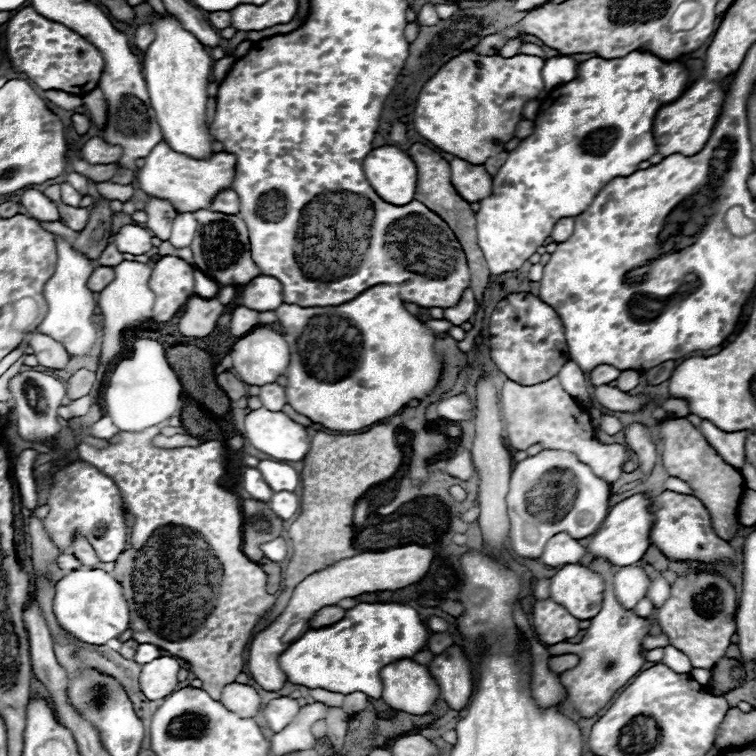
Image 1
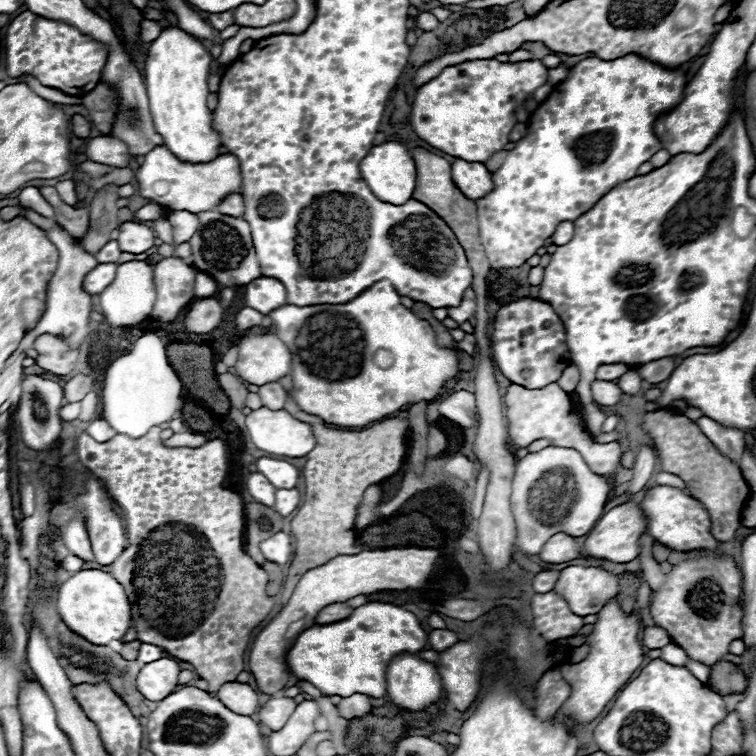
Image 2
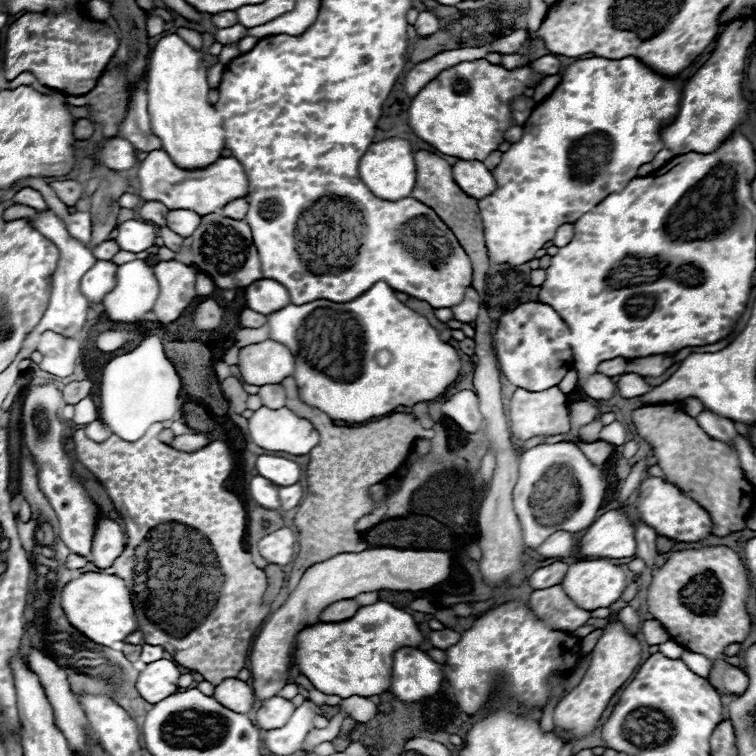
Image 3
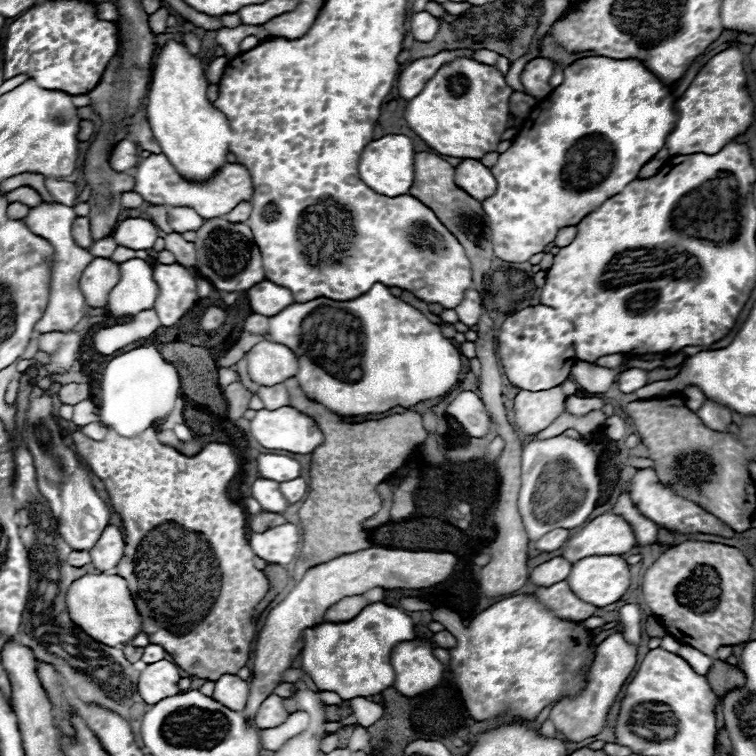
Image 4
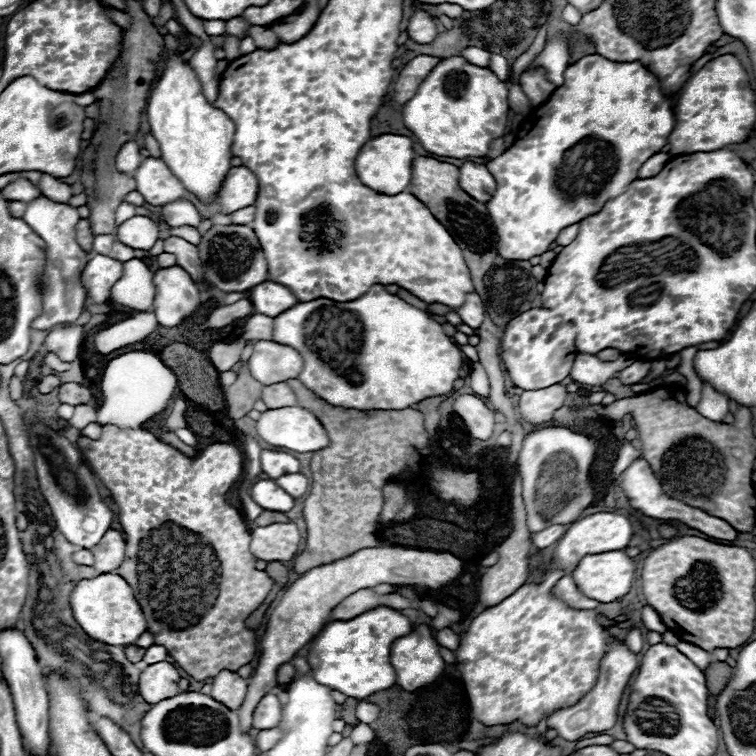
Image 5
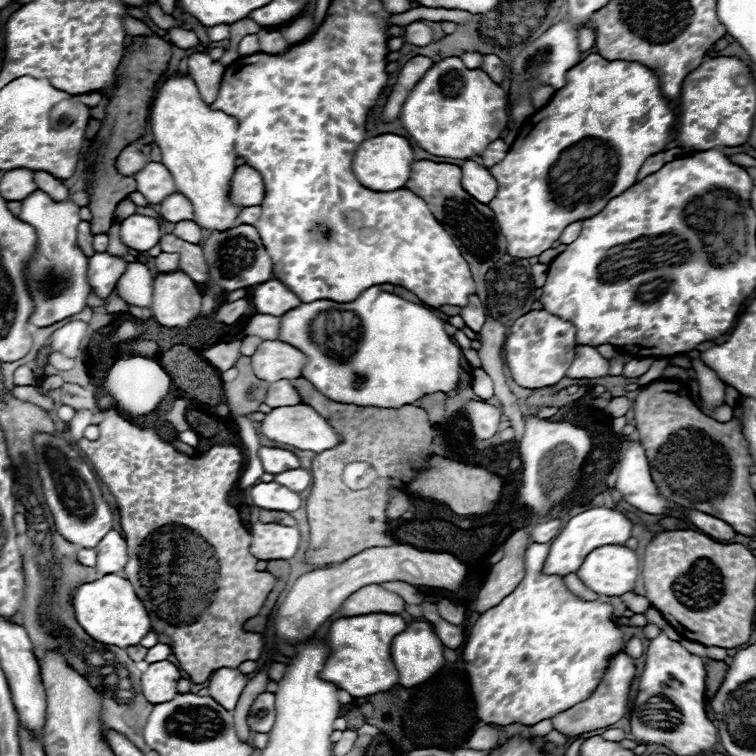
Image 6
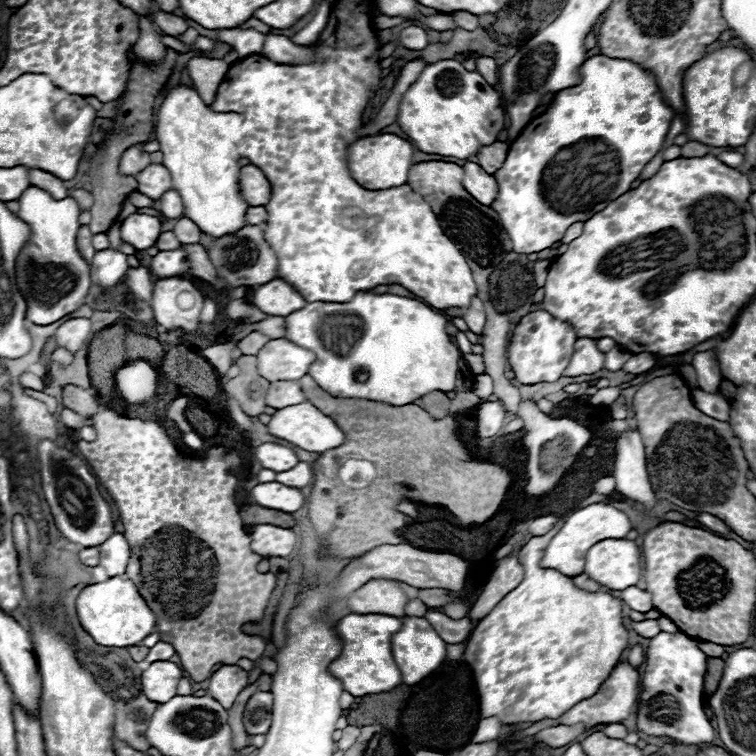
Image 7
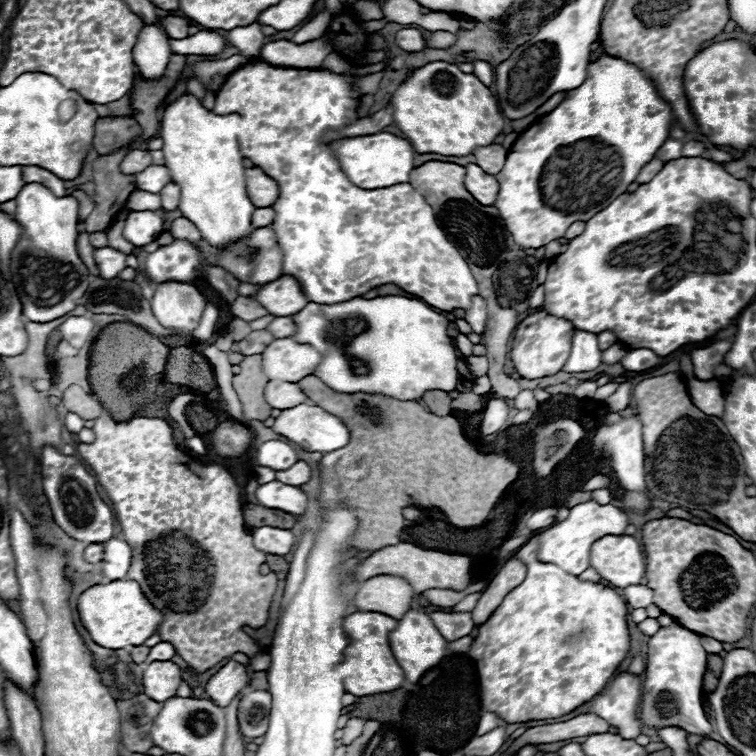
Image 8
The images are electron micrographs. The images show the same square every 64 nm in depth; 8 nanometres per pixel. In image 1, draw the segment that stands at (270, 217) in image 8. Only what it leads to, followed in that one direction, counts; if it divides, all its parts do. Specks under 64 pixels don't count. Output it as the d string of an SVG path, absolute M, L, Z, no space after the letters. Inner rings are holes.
M226 190L214 198L214 204L210 208L214 212L222 212L222 214L238 214L240 212L240 198L234 190Z

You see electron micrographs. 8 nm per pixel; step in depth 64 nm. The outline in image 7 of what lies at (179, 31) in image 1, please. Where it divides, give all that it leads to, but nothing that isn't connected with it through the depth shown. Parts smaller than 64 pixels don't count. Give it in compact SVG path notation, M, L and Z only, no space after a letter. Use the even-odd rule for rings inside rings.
M186 86L172 88L156 112L154 134L164 154L164 166L172 176L174 188L184 202L184 216L190 218L204 234L222 238L244 228L250 204L240 194L240 154L236 132L242 116L236 112L212 112L196 90Z

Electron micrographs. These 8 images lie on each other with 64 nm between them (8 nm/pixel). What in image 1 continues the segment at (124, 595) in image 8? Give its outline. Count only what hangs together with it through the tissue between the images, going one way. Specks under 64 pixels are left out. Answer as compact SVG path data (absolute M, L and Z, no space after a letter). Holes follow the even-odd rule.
M80 568L66 574L60 582L56 582L54 596L54 614L58 624L76 636L82 642L102 646L112 638L118 638L130 624L130 608L124 598L122 586L104 570L88 570Z

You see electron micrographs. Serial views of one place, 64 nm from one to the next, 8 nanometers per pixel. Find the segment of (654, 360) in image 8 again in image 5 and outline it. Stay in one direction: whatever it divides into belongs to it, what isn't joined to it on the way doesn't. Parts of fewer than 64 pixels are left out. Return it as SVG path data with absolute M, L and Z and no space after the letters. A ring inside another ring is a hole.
M636 360L628 368L624 368L618 374L618 378L622 380L622 384L638 384L638 382L642 382L648 376L648 372L650 372L650 362L638 362Z

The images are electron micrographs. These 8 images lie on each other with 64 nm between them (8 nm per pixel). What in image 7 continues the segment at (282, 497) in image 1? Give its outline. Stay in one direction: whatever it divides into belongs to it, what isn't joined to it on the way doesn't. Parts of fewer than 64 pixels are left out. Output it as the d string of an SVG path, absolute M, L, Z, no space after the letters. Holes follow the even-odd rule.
M298 462L294 468L286 472L278 472L276 480L280 484L290 484L292 488L304 488L312 482L312 468L306 462Z

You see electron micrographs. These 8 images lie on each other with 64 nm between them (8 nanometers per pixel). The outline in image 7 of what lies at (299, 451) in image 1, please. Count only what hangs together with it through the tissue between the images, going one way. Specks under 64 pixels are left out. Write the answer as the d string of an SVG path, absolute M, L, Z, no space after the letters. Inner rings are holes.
M310 402L276 410L268 424L268 432L302 450L318 454L338 448L346 440L346 434L338 428L338 424Z

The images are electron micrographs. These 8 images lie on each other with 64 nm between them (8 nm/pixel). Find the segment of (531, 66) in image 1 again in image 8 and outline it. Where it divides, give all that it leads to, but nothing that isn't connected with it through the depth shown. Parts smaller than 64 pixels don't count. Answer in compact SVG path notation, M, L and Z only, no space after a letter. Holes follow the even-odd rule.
M428 62L412 72L408 80L404 80L394 94L390 96L390 104L394 108L394 124L402 130L406 140L418 154L442 154L442 156L466 156L472 154L478 146L488 146L504 128L504 116L500 114L498 102L490 88L486 88L474 74L464 74L456 64L448 62Z

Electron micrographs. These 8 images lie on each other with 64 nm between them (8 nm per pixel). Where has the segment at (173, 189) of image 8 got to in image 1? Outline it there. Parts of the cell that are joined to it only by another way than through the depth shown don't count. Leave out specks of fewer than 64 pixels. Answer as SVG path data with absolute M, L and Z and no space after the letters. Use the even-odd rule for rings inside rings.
M178 212L174 222L172 222L172 236L170 236L170 244L174 248L184 248L190 244L190 240L194 238L196 232L196 218L192 212Z

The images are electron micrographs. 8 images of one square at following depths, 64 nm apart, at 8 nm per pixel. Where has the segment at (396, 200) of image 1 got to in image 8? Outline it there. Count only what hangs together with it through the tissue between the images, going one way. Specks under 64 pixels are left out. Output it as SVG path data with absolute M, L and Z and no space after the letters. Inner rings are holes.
M388 132L342 138L332 142L332 152L340 162L340 168L348 176L348 180L358 188L386 188L392 184L402 184L410 180L410 172L414 168L414 148L408 140L398 138Z

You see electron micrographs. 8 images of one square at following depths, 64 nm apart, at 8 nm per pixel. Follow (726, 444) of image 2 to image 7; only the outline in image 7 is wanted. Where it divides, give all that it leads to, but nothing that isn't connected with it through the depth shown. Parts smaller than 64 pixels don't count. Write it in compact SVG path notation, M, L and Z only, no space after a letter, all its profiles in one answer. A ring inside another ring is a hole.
M706 350L706 352L696 352L692 358L692 366L696 370L698 376L698 386L706 392L714 392L720 388L722 376L720 376L720 368L718 368L718 358L714 350Z

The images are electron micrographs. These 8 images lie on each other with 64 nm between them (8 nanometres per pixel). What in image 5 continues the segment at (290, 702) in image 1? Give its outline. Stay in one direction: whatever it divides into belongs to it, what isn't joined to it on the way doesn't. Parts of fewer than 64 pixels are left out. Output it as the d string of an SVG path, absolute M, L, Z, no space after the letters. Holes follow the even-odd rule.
M266 694L266 696L258 702L258 706L256 706L256 710L254 710L252 728L256 728L256 730L276 728L280 716L282 716L282 710L280 710L280 700L278 700L278 696Z

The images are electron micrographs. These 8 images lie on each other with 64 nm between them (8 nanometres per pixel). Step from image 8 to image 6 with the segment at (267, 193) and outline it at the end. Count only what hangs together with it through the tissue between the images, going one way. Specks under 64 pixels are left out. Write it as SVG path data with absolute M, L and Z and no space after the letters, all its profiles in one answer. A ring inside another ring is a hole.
M248 164L238 166L230 186L232 202L238 206L260 206L264 200L264 194L266 190L264 190L264 180L260 172Z

